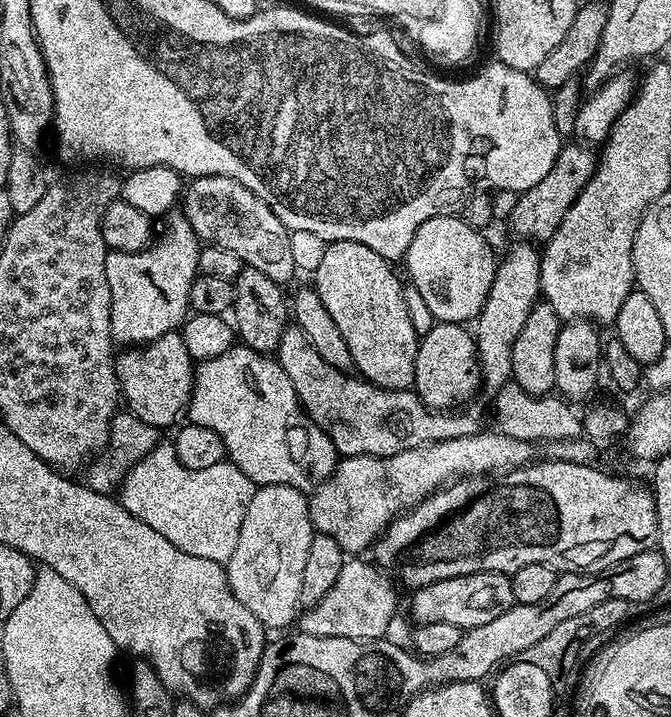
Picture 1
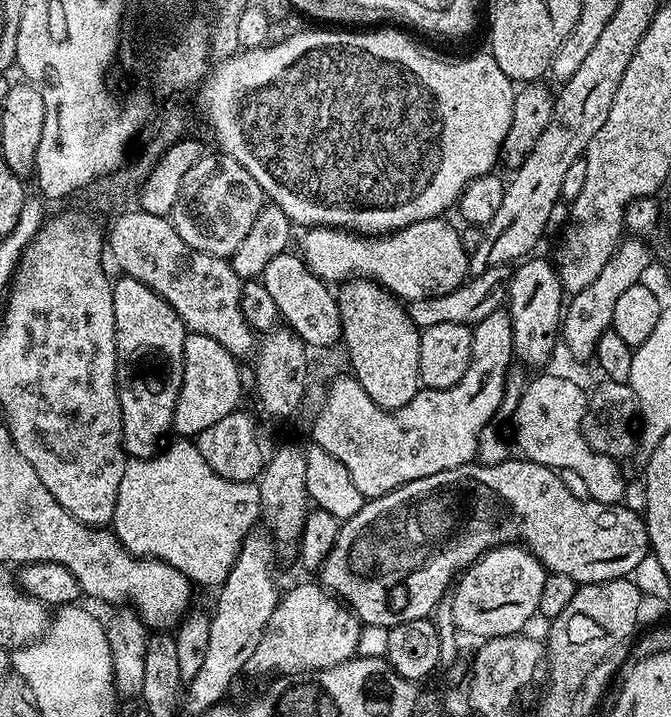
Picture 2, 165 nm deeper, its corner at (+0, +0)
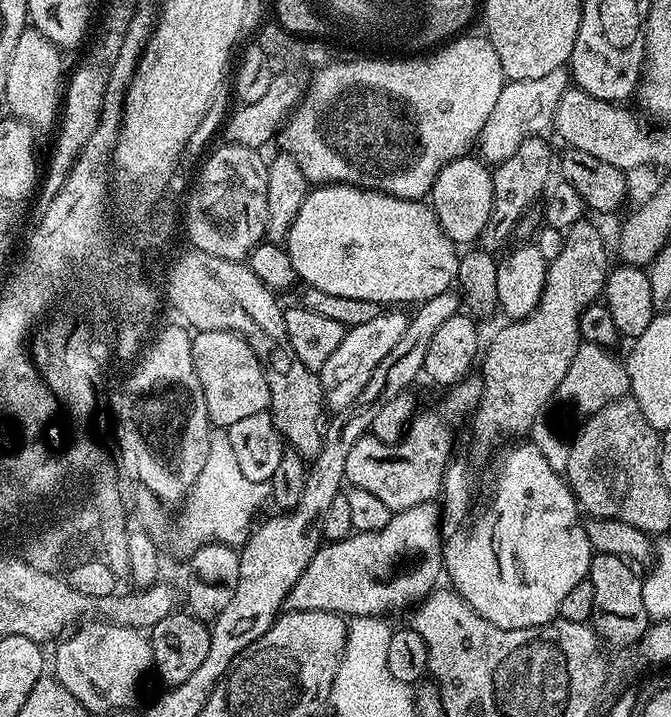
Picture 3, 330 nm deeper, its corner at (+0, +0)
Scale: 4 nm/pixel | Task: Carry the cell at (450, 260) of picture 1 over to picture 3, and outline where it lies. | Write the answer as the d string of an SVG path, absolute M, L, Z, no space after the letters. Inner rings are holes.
M321 184L309 191L306 202L302 202L302 210L298 210L298 218L294 218L294 226L288 231L286 249L297 277L301 281L304 280L303 283L307 287L326 290L326 294L342 294L342 298L362 298L366 302L381 306L416 306L449 291L456 284L460 261L457 245L453 244L451 238L442 230L434 210L424 200L403 200L397 196L387 196L384 192L352 188L349 184Z

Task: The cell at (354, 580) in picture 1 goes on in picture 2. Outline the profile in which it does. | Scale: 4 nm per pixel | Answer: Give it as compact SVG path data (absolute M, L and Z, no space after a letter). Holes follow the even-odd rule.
M296 584L289 592L285 591L281 595L274 614L270 614L270 622L266 626L264 637L257 642L254 654L250 654L246 662L245 673L253 672L256 676L271 677L273 675L271 672L275 668L284 668L280 670L329 668L334 664L340 664L343 660L351 660L357 655L362 627L359 616L347 604L337 599L327 587L316 584Z

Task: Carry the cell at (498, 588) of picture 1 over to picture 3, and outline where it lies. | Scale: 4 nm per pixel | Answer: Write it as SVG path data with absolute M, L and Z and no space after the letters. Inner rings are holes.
M516 442L504 456L500 473L496 476L496 489L488 509L469 526L468 532L460 528L460 516L468 512L472 500L472 480L468 472L457 462L449 463L444 472L442 489L442 565L449 576L451 587L470 605L475 612L482 614L486 622L494 622L502 630L522 630L543 624L551 624L560 615L560 606L566 594L578 582L588 578L590 562L594 551L586 536L585 521L576 497L572 495L565 477L546 462L546 458L531 442Z

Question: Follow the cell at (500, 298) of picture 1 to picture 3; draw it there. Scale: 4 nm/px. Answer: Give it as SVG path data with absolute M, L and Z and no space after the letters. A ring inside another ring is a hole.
M472 374L451 385L448 397L440 404L440 409L429 412L417 411L412 417L405 434L397 444L387 444L374 435L363 436L354 442L350 454L346 454L344 479L351 487L370 490L392 512L410 510L410 506L427 504L441 495L444 486L444 472L448 469L452 456L452 423L459 416L467 417L480 402L482 386L479 375Z

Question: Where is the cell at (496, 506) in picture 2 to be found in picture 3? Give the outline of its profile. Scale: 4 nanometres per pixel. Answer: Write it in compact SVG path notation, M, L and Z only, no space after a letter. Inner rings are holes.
M429 502L410 506L410 510L393 512L390 522L382 530L369 532L353 531L344 540L334 540L316 549L310 566L302 570L302 578L294 582L286 601L294 612L302 610L322 610L335 612L345 618L353 616L387 617L387 612L411 609L437 587L436 579L442 576L444 554L442 551L442 508L439 503Z

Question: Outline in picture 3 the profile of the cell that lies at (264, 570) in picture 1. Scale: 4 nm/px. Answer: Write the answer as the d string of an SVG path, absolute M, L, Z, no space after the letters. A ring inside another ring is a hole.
M388 310L378 318L370 318L370 322L362 322L362 326L354 326L345 331L338 350L334 350L334 354L330 354L330 358L326 358L318 370L324 403L329 409L339 410L356 401L366 382L370 382L370 374L378 370L378 362L382 362L382 358L386 358L386 354L398 346L402 334L406 334L409 319L407 311Z

